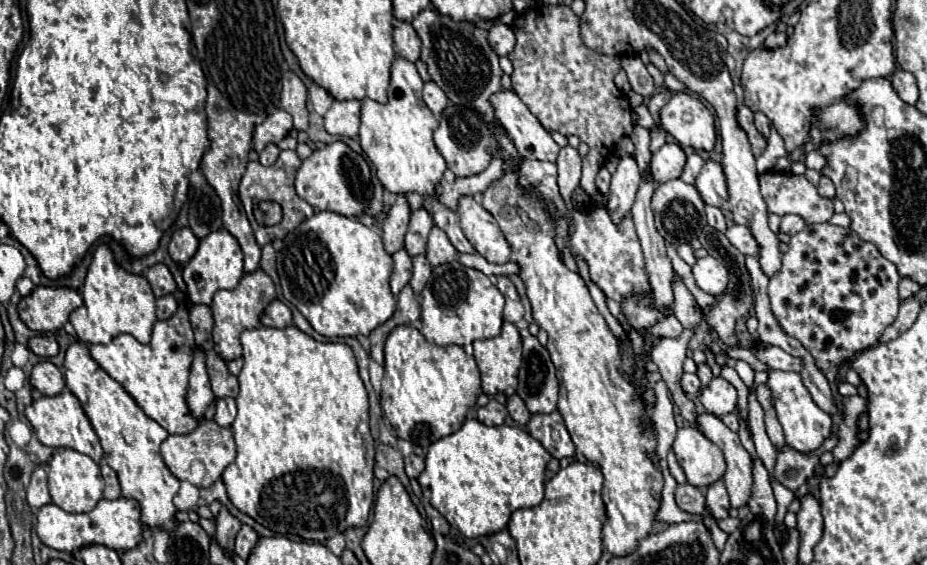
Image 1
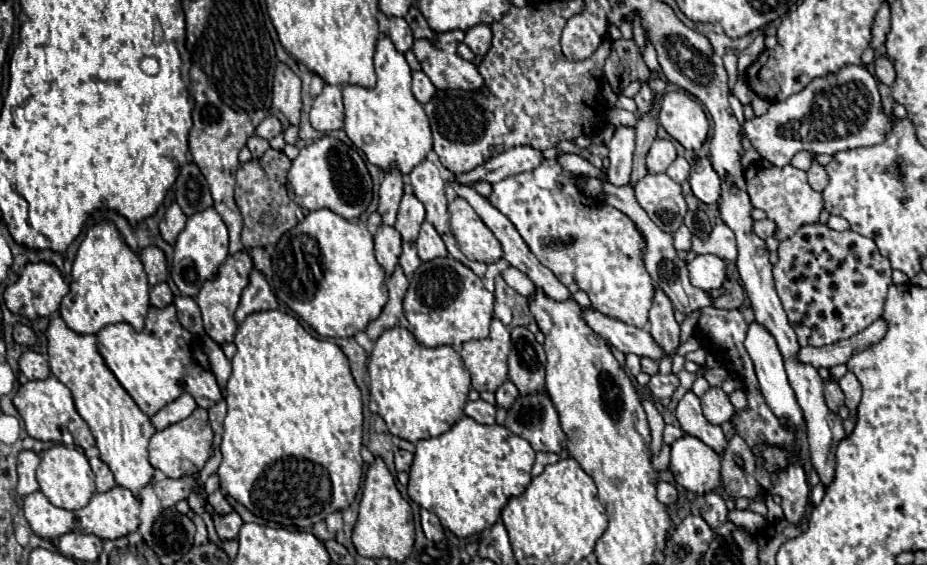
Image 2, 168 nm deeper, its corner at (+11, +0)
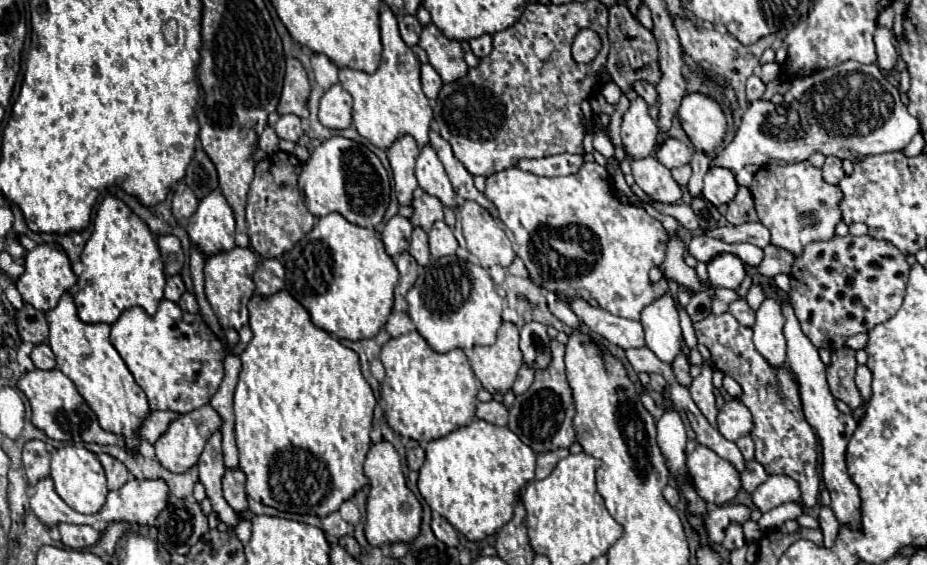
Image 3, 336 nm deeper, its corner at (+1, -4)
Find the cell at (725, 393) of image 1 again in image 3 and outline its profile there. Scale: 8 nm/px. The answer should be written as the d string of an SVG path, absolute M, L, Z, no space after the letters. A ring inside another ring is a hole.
M736 399L724 403L724 407L718 413L718 431L726 439L736 441L744 435L750 435L752 427L754 427L754 421L752 421L752 415L746 405L742 405Z

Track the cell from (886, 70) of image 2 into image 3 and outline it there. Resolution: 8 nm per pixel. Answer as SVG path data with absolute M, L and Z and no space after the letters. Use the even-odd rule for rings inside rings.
M876 25L874 45L876 45L876 53L878 53L878 67L884 71L892 71L896 65L896 59L898 59L892 31L882 27L882 25Z

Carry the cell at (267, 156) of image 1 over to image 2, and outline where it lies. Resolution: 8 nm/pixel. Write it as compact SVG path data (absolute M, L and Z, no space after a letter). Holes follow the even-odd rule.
M252 135L252 137L248 139L246 147L250 149L250 153L252 153L252 159L260 159L260 155L264 155L264 151L266 151L270 145L268 145L268 141L266 141L266 139Z

